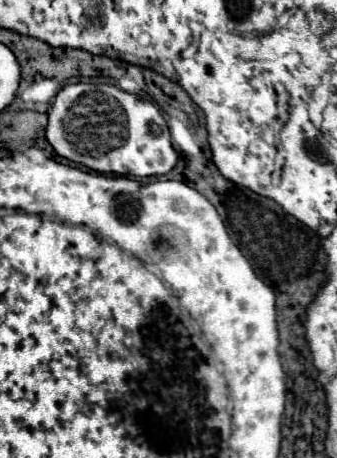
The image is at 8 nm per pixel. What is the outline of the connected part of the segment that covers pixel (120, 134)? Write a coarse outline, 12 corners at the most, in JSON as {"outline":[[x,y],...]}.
{"outline":[[72,83],[48,109],[58,155],[98,173],[178,161],[152,101]]}

